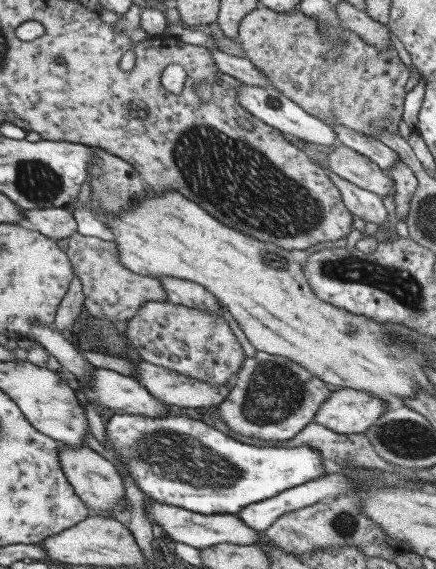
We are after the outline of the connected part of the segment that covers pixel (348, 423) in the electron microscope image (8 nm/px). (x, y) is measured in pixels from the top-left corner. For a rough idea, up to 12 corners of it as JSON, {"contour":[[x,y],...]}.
{"contour":[[342,388],[312,422],[338,434],[363,434],[394,403]]}

